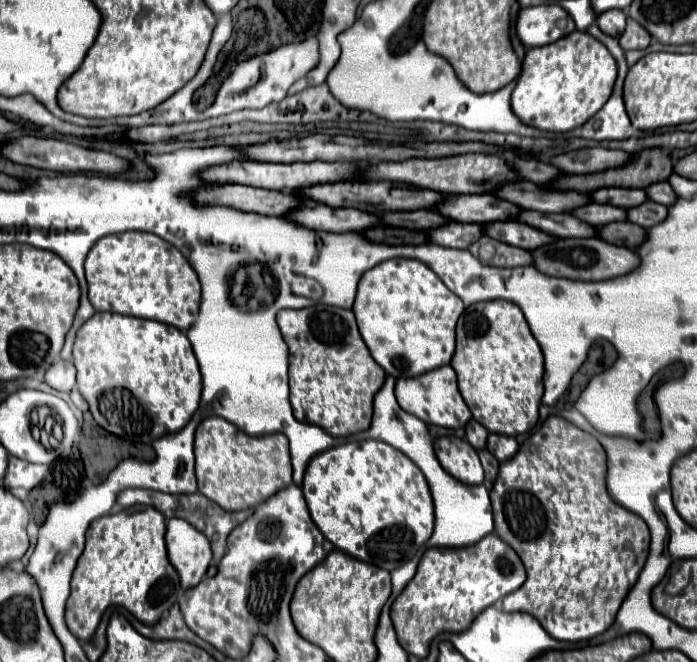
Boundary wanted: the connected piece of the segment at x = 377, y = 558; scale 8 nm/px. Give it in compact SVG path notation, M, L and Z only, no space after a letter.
M351 441L319 453L305 471L303 495L311 519L335 549L387 571L405 565L433 533L433 501L425 477L401 451L381 441Z

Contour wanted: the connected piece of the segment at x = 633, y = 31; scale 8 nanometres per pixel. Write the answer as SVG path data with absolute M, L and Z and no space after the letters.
M627 17L627 29L619 37L621 47L625 51L629 51L629 49L645 49L649 45L649 41L651 41L651 35L639 23L635 23L635 19Z

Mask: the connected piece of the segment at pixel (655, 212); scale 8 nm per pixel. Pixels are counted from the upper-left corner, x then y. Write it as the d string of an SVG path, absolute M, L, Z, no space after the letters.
M647 201L641 207L633 207L629 209L629 221L649 229L657 223L661 223L667 217L667 207L665 205L657 205L655 201Z

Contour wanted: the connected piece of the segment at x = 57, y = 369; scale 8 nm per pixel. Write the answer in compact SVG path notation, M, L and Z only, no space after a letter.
M57 361L45 373L45 383L55 391L75 389L75 365L71 361Z

